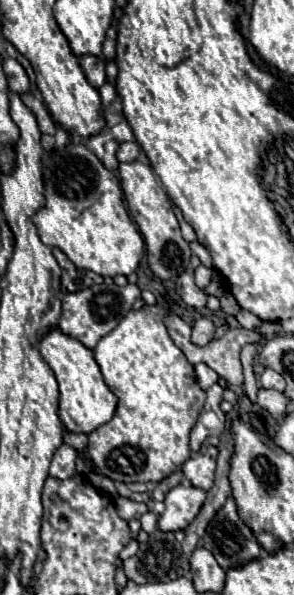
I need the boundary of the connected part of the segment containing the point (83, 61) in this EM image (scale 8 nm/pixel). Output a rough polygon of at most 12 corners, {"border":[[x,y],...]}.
{"border":[[82,56],[88,82],[100,88],[106,82],[106,62],[98,56]]}

